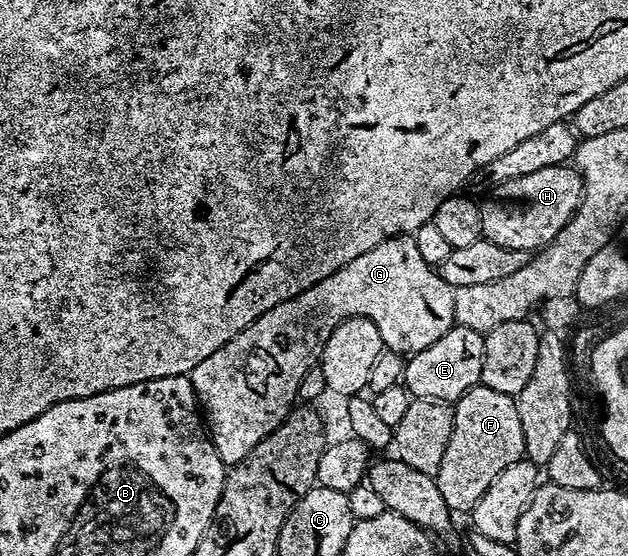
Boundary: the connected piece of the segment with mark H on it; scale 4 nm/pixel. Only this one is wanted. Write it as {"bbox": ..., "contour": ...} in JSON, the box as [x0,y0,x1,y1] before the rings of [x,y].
{"bbox":[480,164,584,254],"contour":[[[568,164],[546,166],[534,174],[499,184],[493,196],[493,200],[480,204],[483,239],[532,254],[545,248],[570,222],[584,199],[584,178]]]}

